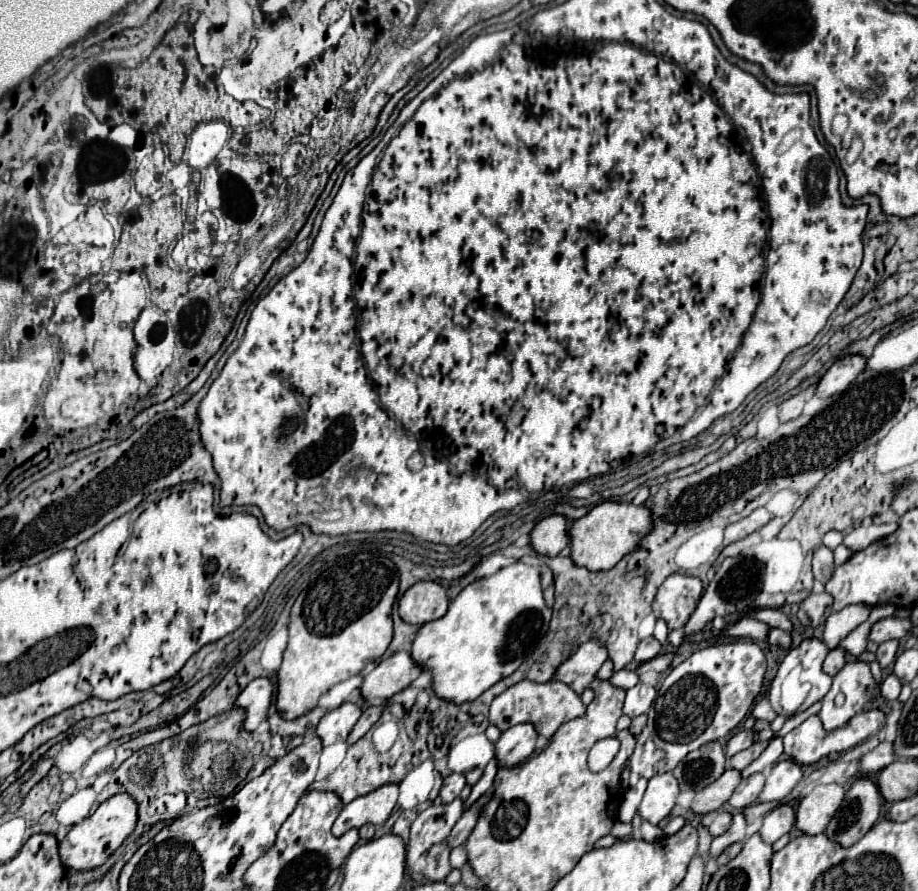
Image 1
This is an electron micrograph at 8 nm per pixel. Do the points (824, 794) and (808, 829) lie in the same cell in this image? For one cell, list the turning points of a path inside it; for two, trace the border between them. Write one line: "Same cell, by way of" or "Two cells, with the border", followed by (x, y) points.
Same cell, by way of (815, 812)

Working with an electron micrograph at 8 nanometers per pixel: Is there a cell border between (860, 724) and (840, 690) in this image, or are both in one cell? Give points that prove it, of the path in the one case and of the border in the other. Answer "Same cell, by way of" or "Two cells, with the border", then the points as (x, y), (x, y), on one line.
Two cells, with the border (818, 715), (821, 718), (823, 727), (827, 731), (835, 731), (835, 729), (844, 727), (855, 715), (865, 710)

